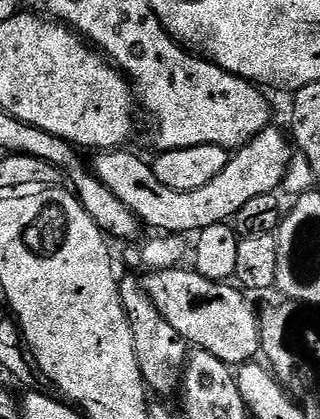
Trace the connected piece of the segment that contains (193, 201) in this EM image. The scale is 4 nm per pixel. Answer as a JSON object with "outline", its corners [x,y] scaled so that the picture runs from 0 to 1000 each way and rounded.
{"outline":[[[841,298],[766,351],[747,353],[716,377],[706,403],[694,403],[681,422],[644,432],[631,451],[547,456],[506,442],[506,432],[481,422],[472,387],[447,389],[400,356],[353,356],[303,368],[294,406],[319,442],[331,442],[331,451],[344,451],[344,461],[356,461],[356,470],[369,470],[369,480],[381,480],[381,489],[394,489],[394,499],[406,499],[453,544],[478,542],[488,556],[588,566],[588,558],[597,563],[656,547],[656,537],[734,525],[756,489],[794,470],[844,465],[884,449],[888,415],[919,377],[903,325],[891,315],[888,322],[863,298]]]}

